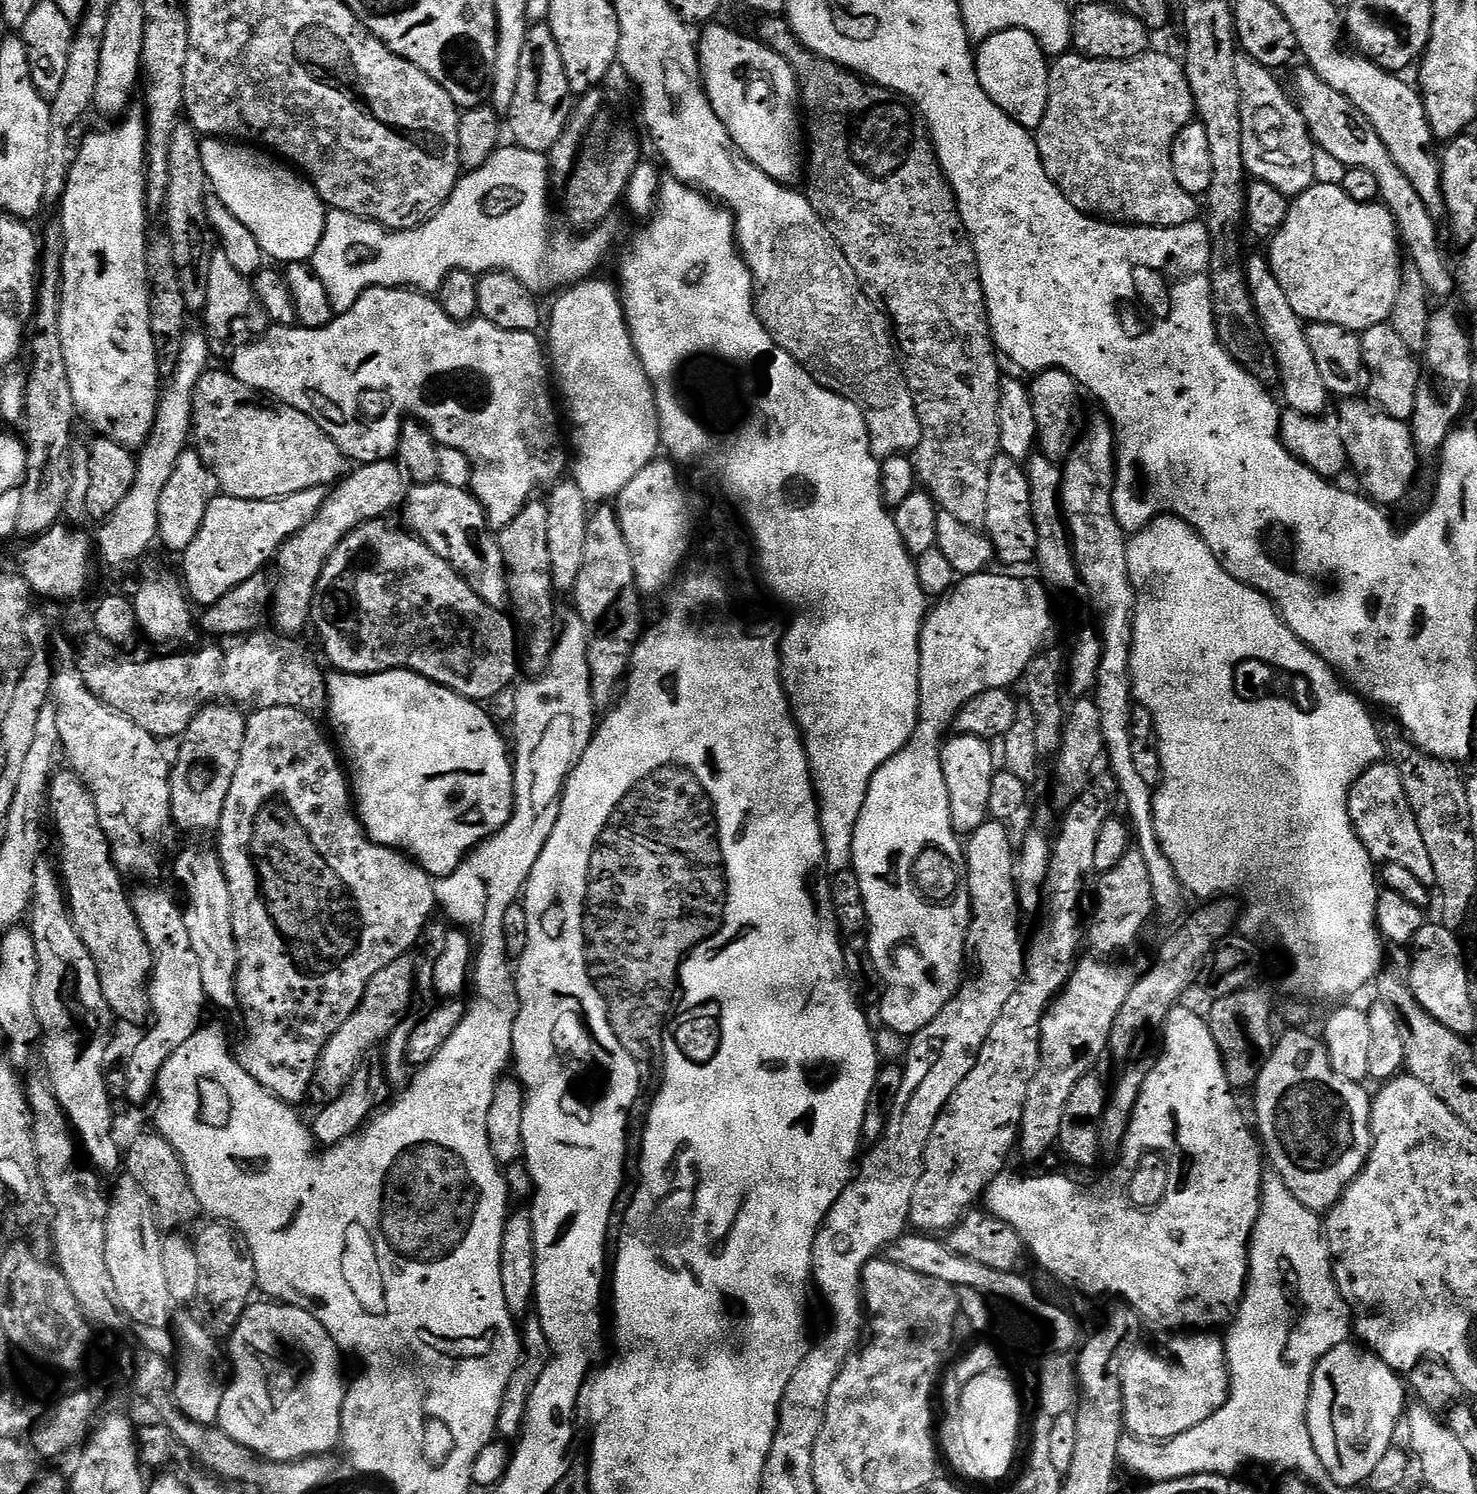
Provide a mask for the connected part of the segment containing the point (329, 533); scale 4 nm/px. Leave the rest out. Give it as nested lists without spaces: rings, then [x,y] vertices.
[[[395,459],[391,460],[383,460],[382,462],[370,462],[369,464],[361,464],[359,466],[353,467],[352,469],[325,495],[324,497],[324,505],[320,507],[318,510],[318,514],[314,514],[314,518],[310,522],[306,522],[306,526],[302,526],[300,530],[298,530],[298,534],[294,534],[291,539],[287,540],[285,544],[280,545],[280,551],[276,553],[274,557],[274,565],[276,564],[276,580],[274,576],[274,583],[270,588],[270,618],[272,614],[272,620],[274,623],[275,631],[281,634],[300,634],[296,632],[300,632],[305,627],[306,629],[310,624],[310,617],[312,615],[312,599],[314,598],[314,594],[316,593],[316,587],[318,586],[318,578],[322,574],[322,570],[326,566],[326,562],[328,561],[328,556],[336,549],[338,546],[338,542],[342,542],[342,538],[346,538],[348,535],[353,532],[356,527],[360,524],[365,524],[368,520],[378,520],[384,517],[387,517],[389,514],[388,511],[391,508],[396,507],[396,509],[408,499],[408,489],[410,487],[409,477],[406,475],[403,468],[400,467],[399,463]]]

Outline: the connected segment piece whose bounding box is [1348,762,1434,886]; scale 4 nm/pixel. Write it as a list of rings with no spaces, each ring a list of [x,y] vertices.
[[[1374,763],[1353,779],[1348,789],[1348,813],[1356,837],[1373,861],[1381,865],[1402,866],[1422,883],[1433,885],[1434,866],[1430,863],[1430,854],[1426,851],[1426,844],[1422,842],[1422,834],[1418,831],[1418,824],[1395,764]]]

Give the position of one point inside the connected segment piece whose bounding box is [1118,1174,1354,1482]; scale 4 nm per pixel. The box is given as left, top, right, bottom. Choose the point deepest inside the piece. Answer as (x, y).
(1292, 1313)

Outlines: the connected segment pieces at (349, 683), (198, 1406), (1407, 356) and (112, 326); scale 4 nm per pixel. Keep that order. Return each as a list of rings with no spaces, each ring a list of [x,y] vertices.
[[[389,668],[387,672],[379,672],[373,676],[349,676],[346,672],[333,671],[327,677],[328,681],[328,720],[340,739],[338,752],[346,765],[347,775],[350,777],[350,792],[354,797],[354,808],[358,819],[368,834],[368,838],[383,848],[395,848],[407,854],[415,863],[419,864],[429,876],[439,878],[448,876],[460,865],[461,860],[483,840],[493,836],[512,817],[512,806],[516,800],[516,787],[512,781],[514,767],[513,757],[510,755],[510,744],[500,737],[497,721],[491,715],[483,712],[481,705],[475,700],[467,700],[456,692],[442,687],[440,684],[422,678],[417,672],[408,672],[405,668]]]
[[[180,1316],[176,1320],[176,1332],[182,1344],[180,1348],[180,1364],[177,1365],[176,1390],[174,1403],[194,1422],[215,1425],[220,1419],[220,1407],[224,1397],[225,1385],[215,1384],[220,1372],[213,1368],[218,1360],[217,1339],[205,1330],[195,1316]]]
[[[1388,322],[1365,330],[1360,345],[1370,377],[1368,392],[1371,399],[1395,420],[1411,421],[1414,414],[1414,398],[1418,394],[1418,386],[1422,379],[1422,368],[1417,357],[1408,349],[1406,342],[1398,338],[1398,334]]]
[[[143,115],[123,117],[113,128],[104,128],[101,132],[89,131],[78,147],[65,184],[64,196],[58,203],[60,220],[58,227],[64,232],[64,261],[62,262],[62,286],[60,287],[60,317],[58,328],[62,334],[62,354],[66,358],[66,374],[70,374],[70,391],[74,393],[74,406],[81,421],[85,420],[94,433],[113,440],[129,450],[144,447],[148,435],[152,432],[156,407],[162,391],[162,377],[156,361],[156,339],[150,334],[150,306],[148,305],[148,195],[146,194],[146,170],[148,169],[148,126]]]

